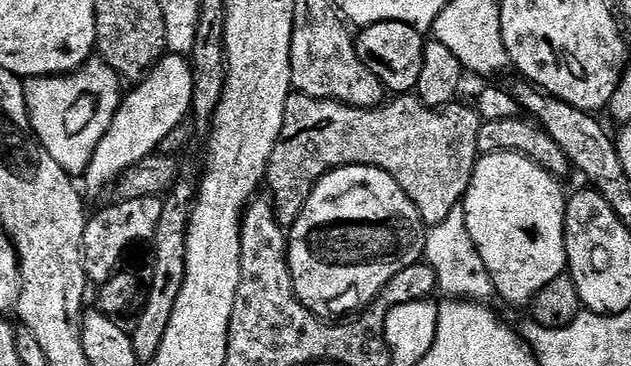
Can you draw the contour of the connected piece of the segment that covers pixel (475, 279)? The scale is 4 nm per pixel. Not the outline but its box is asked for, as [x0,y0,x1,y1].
[423,206,496,301]

